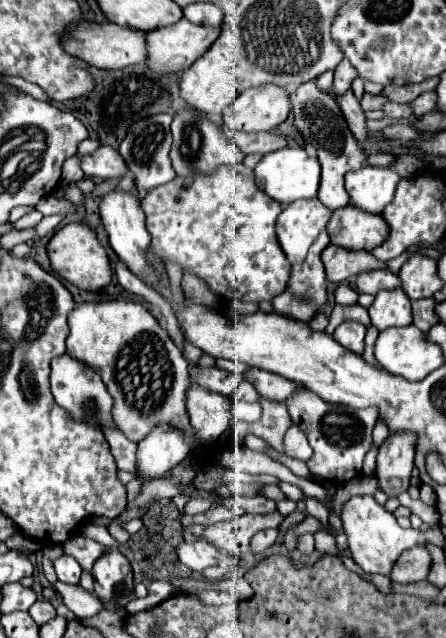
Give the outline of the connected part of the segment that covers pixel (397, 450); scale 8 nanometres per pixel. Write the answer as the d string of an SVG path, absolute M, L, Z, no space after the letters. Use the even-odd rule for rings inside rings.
M390 434L384 440L384 444L380 446L378 458L376 458L376 478L378 478L380 488L386 492L386 496L398 496L398 492L408 490L408 486L410 486L410 472L414 468L414 444L416 444L414 434L406 434L406 436L404 434ZM394 476L402 478L402 488L398 492L388 488L388 480L394 478Z

